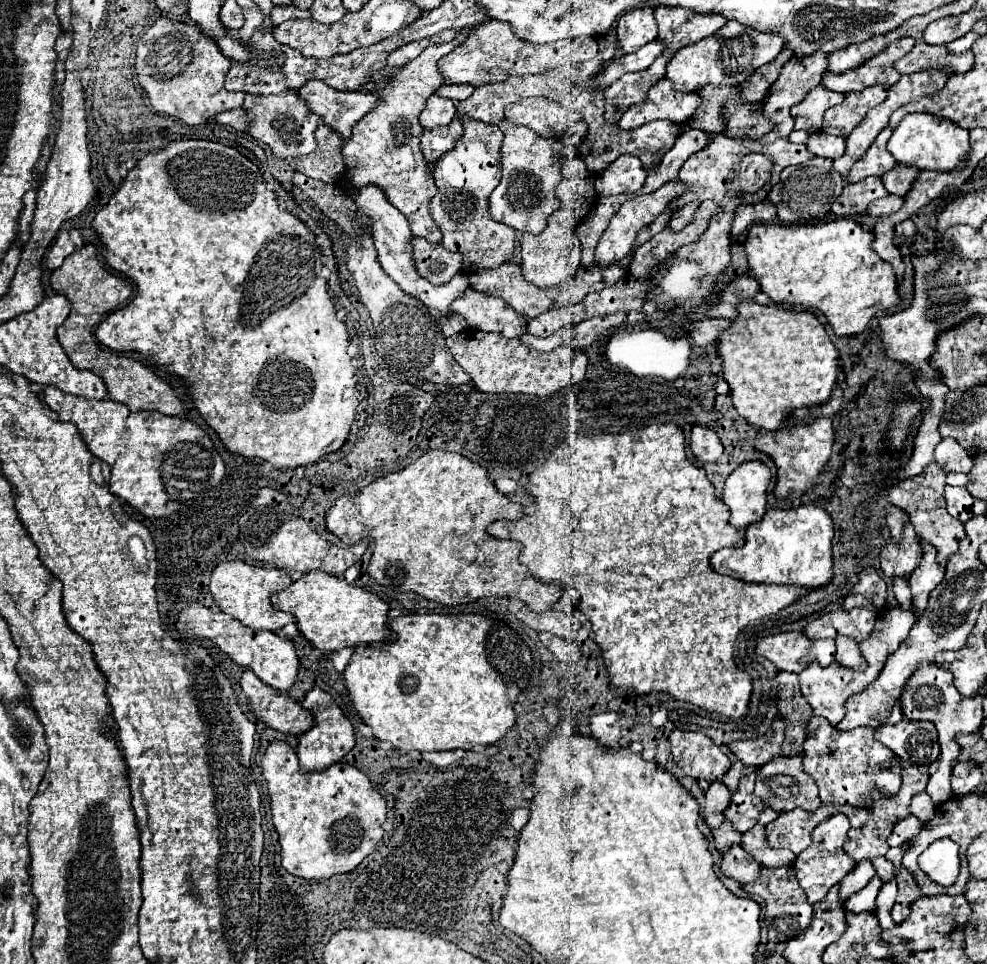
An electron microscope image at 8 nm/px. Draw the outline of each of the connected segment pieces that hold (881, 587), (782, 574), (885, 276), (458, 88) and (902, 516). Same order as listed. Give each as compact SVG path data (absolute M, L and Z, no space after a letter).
M865 568L859 574L859 582L851 588L851 594L845 598L845 610L855 606L879 610L887 602L887 586L875 568Z
M799 506L799 508L769 508L763 520L747 526L745 546L741 548L723 548L711 556L711 566L725 576L739 578L743 582L757 584L797 584L803 588L825 586L833 580L833 558L831 558L831 540L833 540L833 520L831 516L817 506Z
M839 218L823 224L797 224L797 226L779 226L779 224L755 224L751 226L745 242L745 252L749 260L749 268L757 276L761 290L775 304L803 306L821 310L837 336L853 336L861 334L871 318L881 312L901 304L901 296L897 290L897 278L891 270L891 264L879 258L871 248L875 240L873 232L865 232L851 218Z
M443 84L435 90L435 94L441 98L451 98L451 100L459 102L459 100L469 98L473 94L473 90L475 90L475 86L469 86L469 84Z
M891 506L891 508L887 510L887 524L889 524L889 528L891 528L891 536L893 536L895 540L901 540L901 536L903 536L903 528L905 528L907 522L909 522L909 514L903 512L901 508Z

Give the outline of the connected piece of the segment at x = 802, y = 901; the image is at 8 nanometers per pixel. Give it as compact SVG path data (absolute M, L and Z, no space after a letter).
M791 866L761 868L761 876L751 884L743 884L743 888L745 888L745 892L749 892L751 896L755 896L755 898L759 898L763 902L761 912L763 912L763 920L765 920L765 926L767 926L767 932L769 932L767 934L769 944L797 938L811 924L813 908L807 902L803 890L801 890L801 886L799 886L799 882L795 878L795 870Z

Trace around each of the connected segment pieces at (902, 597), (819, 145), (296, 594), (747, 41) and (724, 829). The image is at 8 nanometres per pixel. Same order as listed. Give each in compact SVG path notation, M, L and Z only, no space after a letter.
M895 578L893 592L895 592L895 598L897 598L899 606L901 606L903 610L911 610L911 608L907 606L907 598L909 598L909 594L907 594L907 580L905 580L905 578Z
M823 132L811 134L805 146L811 154L831 158L831 160L843 156L843 152L845 152L845 140L841 136L831 136L831 134L823 134Z
M311 570L289 588L275 592L271 604L283 612L289 612L297 618L299 630L313 642L313 646L337 652L345 646L361 646L371 642L393 642L395 634L387 626L389 606L373 592L367 592L359 586L347 584L343 576L331 576L327 572Z
M729 20L721 30L713 36L707 36L695 44L689 44L669 60L667 78L673 88L679 92L697 92L703 86L725 86L725 84L741 84L745 82L759 66L771 62L783 50L783 40L779 36L759 34L749 26L739 24L737 20Z
M725 820L719 828L712 829L712 835L715 848L719 852L727 852L733 844L741 843L741 833L735 831L728 820Z

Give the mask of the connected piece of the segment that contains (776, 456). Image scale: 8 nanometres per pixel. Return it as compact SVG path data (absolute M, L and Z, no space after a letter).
M817 418L811 426L793 426L783 424L777 432L761 432L755 440L755 448L771 456L777 464L777 486L775 496L793 502L793 506L801 504L801 496L811 492L823 474L823 468L831 456L835 436L831 418Z

